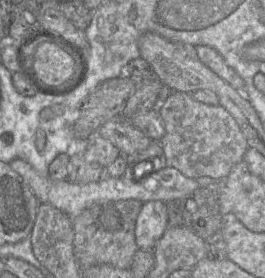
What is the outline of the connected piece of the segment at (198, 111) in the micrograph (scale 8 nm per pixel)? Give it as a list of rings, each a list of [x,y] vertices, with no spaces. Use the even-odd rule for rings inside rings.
[[[172,91],[164,102],[159,104],[158,112],[163,120],[165,134],[159,141],[168,166],[179,170],[189,178],[211,177],[224,179],[232,168],[244,161],[244,155],[249,148],[234,117],[222,106],[213,106],[194,100],[190,94]]]

